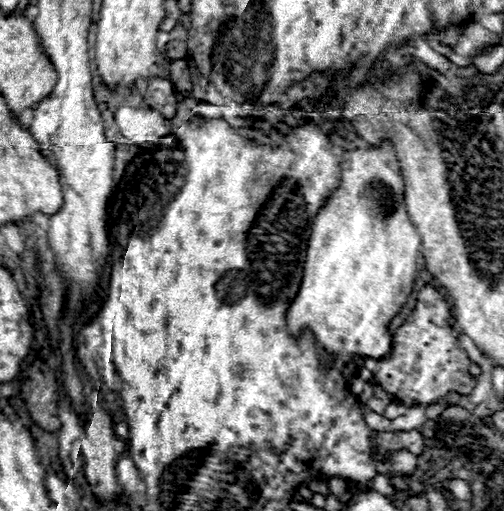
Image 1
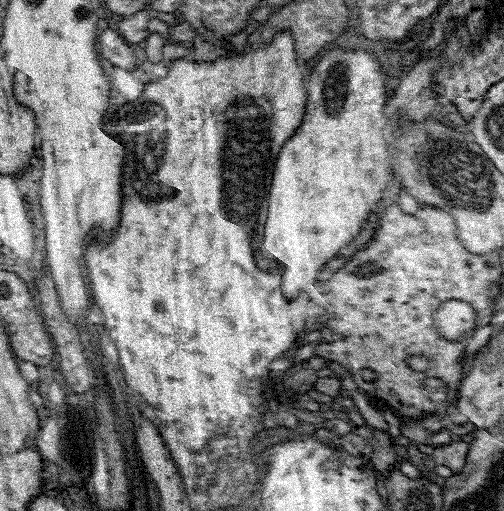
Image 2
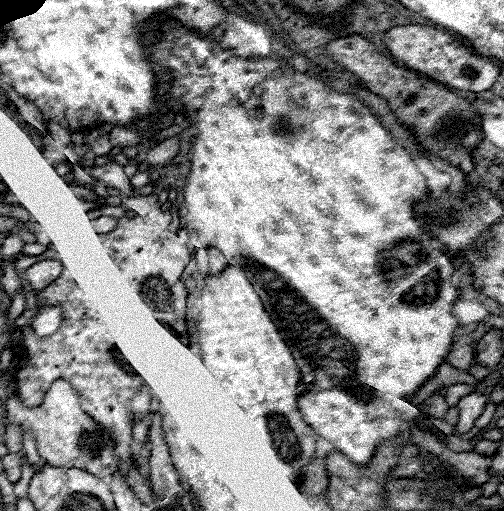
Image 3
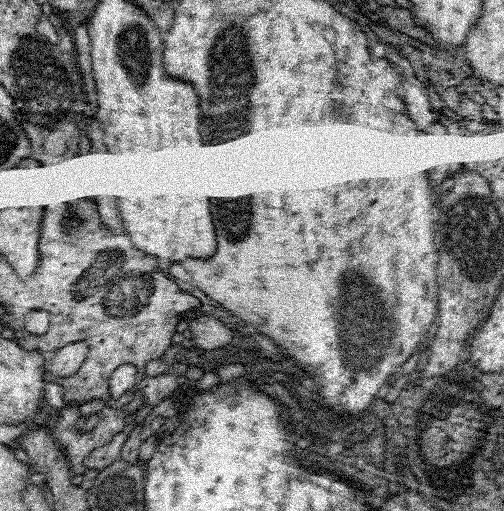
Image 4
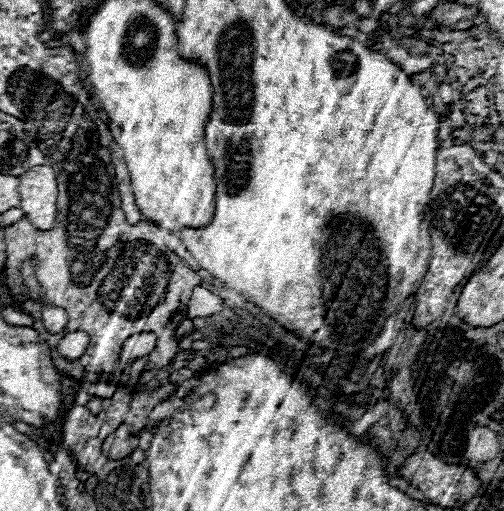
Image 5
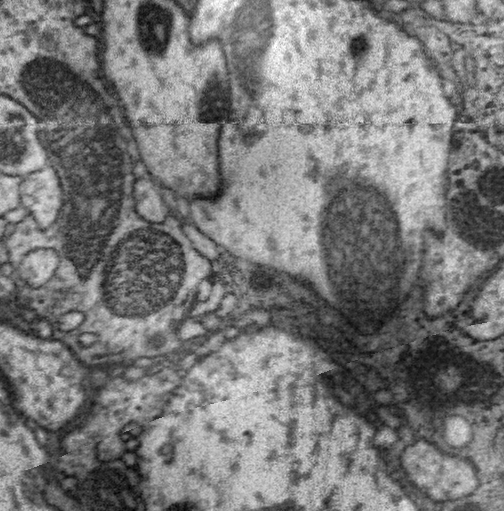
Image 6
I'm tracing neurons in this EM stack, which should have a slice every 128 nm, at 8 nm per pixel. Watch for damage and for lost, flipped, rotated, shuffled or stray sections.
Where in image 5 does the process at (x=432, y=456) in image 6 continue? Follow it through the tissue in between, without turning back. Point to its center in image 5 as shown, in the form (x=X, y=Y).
(x=451, y=487)

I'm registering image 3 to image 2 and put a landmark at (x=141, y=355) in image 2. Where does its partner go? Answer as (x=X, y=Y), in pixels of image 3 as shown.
(x=293, y=97)

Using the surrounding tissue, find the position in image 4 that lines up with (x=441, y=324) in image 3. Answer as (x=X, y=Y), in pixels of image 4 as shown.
(x=336, y=46)

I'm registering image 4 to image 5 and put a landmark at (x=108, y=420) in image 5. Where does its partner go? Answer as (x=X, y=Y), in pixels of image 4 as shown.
(x=104, y=427)

